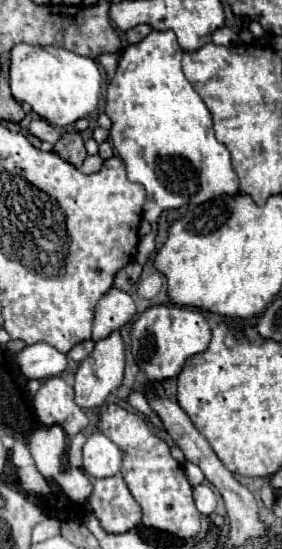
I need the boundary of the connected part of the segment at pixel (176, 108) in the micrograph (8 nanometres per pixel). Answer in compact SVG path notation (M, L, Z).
M151 31L143 41L129 45L119 61L117 73L107 87L107 115L113 123L111 143L117 155L123 159L129 179L141 183L147 189L147 203L143 207L143 219L155 225L157 217L165 209L177 209L187 203L205 203L219 195L235 195L239 191L237 173L231 167L231 155L223 143L215 139L213 121L207 105L185 79L181 71L183 51L173 31Z

